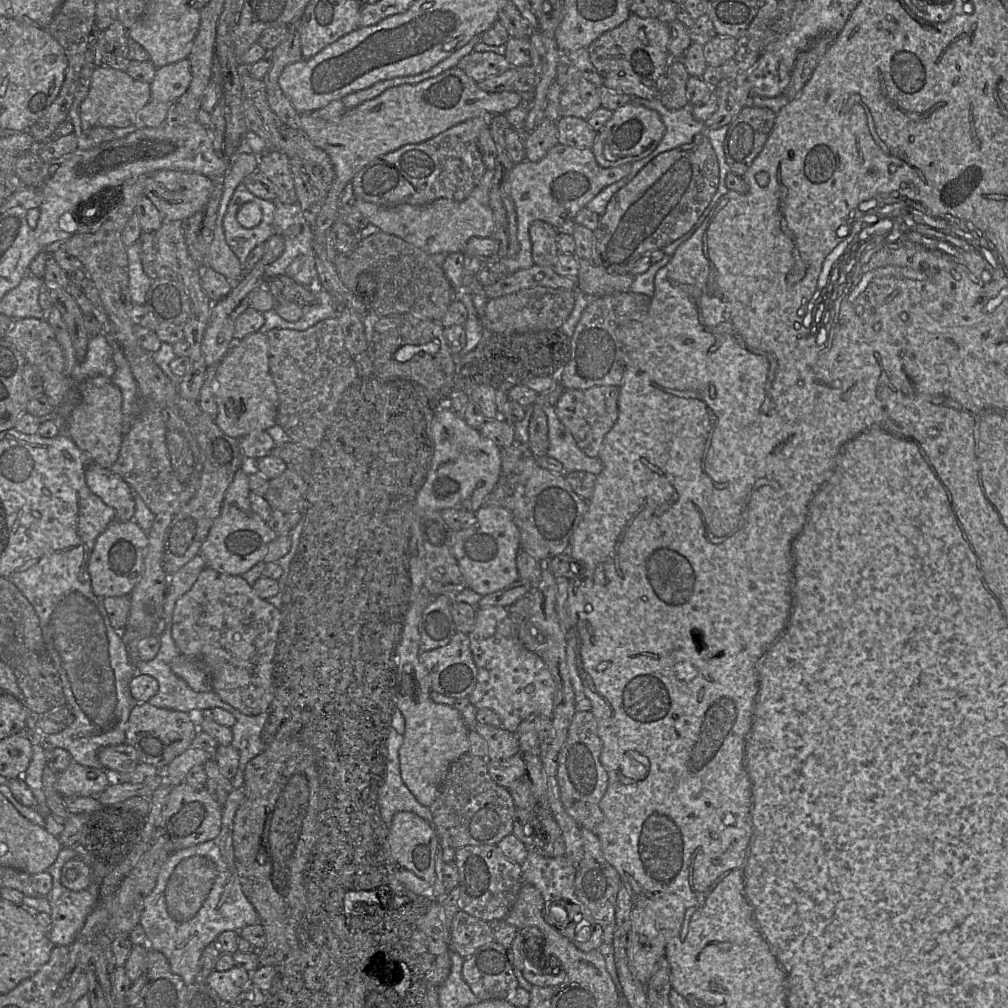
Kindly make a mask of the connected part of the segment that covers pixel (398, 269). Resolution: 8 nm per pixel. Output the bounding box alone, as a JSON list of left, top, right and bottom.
[325,231,455,322]

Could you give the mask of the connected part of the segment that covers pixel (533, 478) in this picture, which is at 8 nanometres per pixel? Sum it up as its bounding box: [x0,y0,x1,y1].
[483,441,588,562]

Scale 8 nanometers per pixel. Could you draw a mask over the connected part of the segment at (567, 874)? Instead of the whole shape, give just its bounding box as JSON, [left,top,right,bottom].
[521,850,582,904]

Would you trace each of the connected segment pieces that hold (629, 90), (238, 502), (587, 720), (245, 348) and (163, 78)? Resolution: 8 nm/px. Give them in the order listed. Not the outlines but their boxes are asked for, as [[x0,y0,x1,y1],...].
[[587,14,672,99],[199,468,277,575],[557,711,608,833],[213,331,279,439],[150,58,191,103]]

